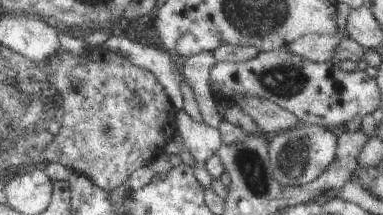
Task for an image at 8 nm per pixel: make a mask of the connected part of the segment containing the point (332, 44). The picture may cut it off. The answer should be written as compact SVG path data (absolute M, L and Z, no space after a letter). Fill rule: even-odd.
M340 30L337 35L309 34L286 47L291 49L291 53L297 53L299 57L309 61L331 63L335 57L335 51L339 49L343 40L344 37Z

